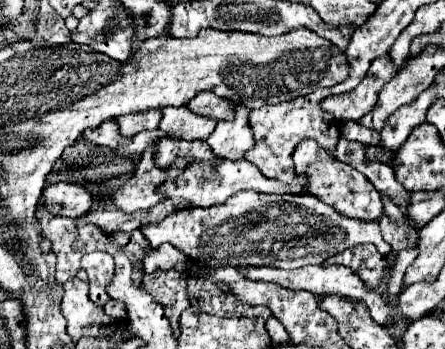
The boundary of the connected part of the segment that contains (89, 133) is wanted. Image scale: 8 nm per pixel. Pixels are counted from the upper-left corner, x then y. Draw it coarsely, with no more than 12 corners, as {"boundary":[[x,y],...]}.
{"boundary":[[104,121],[86,129],[84,139],[110,149],[124,149],[126,139],[118,133],[116,121]]}

